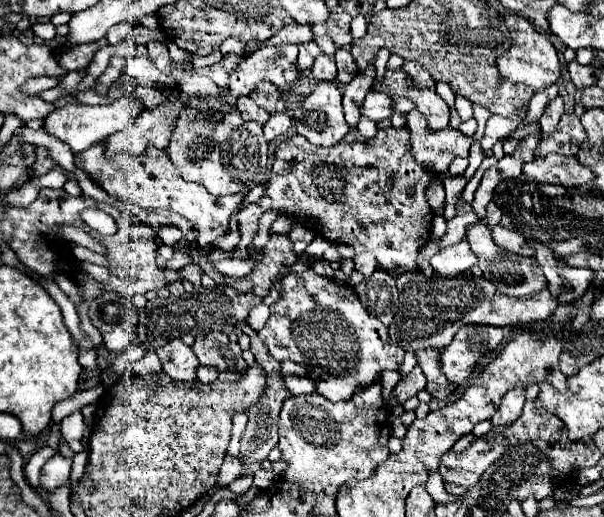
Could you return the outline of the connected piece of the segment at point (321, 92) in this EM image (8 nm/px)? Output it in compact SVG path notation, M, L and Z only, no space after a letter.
M330 83L316 85L312 95L296 109L296 131L314 145L336 145L350 131L342 113L342 93Z

